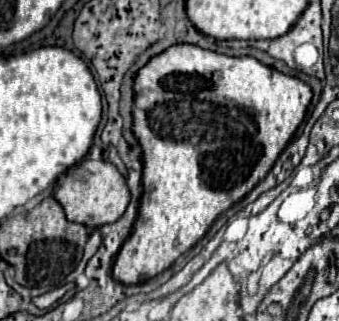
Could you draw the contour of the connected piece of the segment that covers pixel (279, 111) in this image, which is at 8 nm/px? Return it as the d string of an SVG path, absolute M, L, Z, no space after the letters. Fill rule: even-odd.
M175 44L175 46L167 48L165 52L161 52L159 56L151 58L147 62L147 66L143 66L135 78L135 106L133 106L133 132L143 148L143 198L141 198L141 208L139 208L135 228L131 232L131 240L127 240L127 244L123 244L123 252L119 252L119 256L115 258L115 268L113 268L115 280L119 280L123 284L145 282L145 280L161 274L163 270L167 270L179 256L183 256L189 248L193 248L207 234L207 230L211 228L211 224L215 222L215 218L221 212L229 210L233 204L237 204L241 198L245 198L269 174L269 170L277 162L279 154L285 150L285 146L289 144L289 140L293 138L293 134L297 132L301 122L305 120L311 100L313 100L313 92L303 80L281 74L275 68L261 64L253 56L237 58L237 56L225 56L225 54L217 54L217 52L199 48L195 44Z

